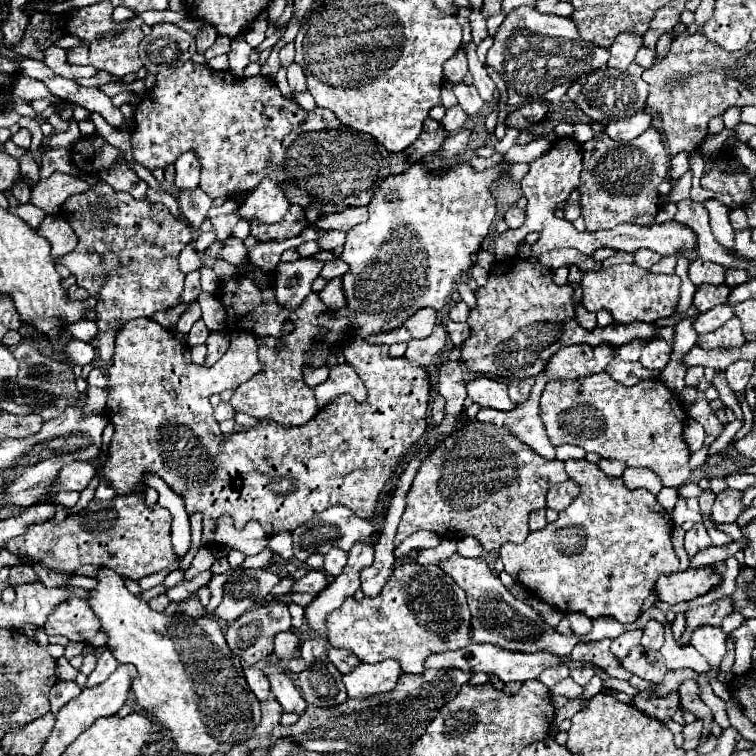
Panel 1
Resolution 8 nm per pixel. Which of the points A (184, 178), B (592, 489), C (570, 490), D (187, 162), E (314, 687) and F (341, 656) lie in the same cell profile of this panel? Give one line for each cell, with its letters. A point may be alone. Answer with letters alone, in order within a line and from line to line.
A D
B
C
E
F

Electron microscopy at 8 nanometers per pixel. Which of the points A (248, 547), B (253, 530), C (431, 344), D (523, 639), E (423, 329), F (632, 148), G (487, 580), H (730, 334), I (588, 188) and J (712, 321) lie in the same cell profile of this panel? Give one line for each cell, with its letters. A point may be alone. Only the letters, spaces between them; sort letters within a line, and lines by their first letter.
A B
C
D G
E
F I
H
J

